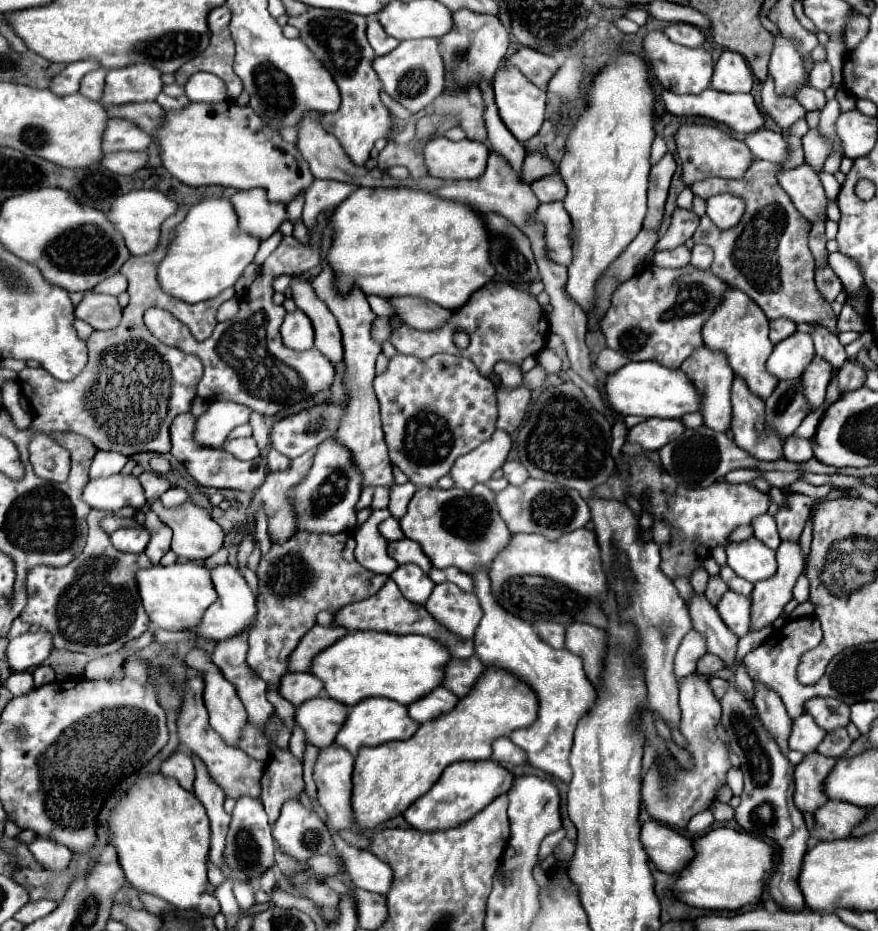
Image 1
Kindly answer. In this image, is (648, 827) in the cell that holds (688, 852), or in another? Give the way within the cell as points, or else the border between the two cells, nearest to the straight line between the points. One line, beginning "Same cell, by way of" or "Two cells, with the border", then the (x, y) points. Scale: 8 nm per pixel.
Same cell, by way of (669, 833)

